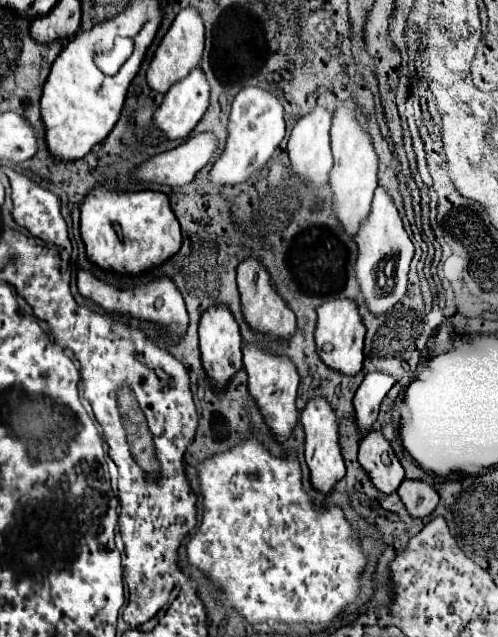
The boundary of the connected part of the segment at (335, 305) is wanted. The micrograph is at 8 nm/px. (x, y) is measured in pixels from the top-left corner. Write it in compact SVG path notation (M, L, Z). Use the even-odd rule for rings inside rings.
M339 299L339 301L327 301L323 307L317 309L317 331L315 331L315 343L319 357L325 361L327 367L341 371L345 375L355 375L363 367L363 339L365 339L365 325L359 315L357 303Z

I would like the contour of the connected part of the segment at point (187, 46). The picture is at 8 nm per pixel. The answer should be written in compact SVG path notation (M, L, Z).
M187 7L187 9L179 11L171 29L161 39L161 43L155 51L155 57L153 57L153 61L147 69L149 87L159 91L159 93L167 93L167 89L173 83L183 79L195 65L199 65L201 55L203 55L203 43L205 43L205 25L203 25L203 19L201 19L201 11L195 9L195 7Z

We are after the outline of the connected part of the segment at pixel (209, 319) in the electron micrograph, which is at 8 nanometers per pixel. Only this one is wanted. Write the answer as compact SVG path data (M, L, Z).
M215 303L203 311L201 321L199 321L199 343L201 343L203 367L213 381L213 387L217 391L221 391L227 385L227 381L243 367L243 363L241 363L241 333L239 333L239 325L237 325L231 309L227 309L221 303Z

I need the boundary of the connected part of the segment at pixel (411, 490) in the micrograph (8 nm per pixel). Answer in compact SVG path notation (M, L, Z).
M405 479L399 485L397 495L401 497L407 511L413 517L427 517L429 513L433 513L433 509L439 503L437 491L429 483L421 481L421 479Z

